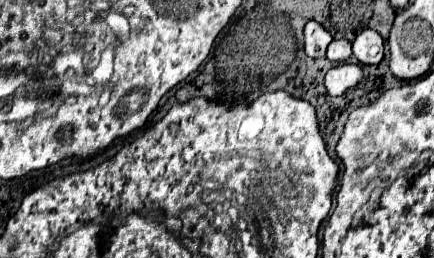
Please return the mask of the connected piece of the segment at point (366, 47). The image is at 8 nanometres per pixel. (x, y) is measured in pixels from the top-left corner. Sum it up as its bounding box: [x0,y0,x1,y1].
[352,29,384,65]

